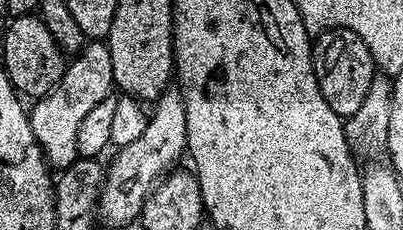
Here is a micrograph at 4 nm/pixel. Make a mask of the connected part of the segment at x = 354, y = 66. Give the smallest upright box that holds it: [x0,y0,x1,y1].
[312,27,376,117]

